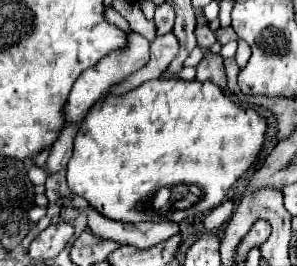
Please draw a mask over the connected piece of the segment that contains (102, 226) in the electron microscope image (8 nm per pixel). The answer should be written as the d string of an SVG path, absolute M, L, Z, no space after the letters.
M92 207L88 209L88 229L102 239L112 239L122 245L134 245L142 249L164 243L168 237L180 233L180 225L174 221L148 221L132 225L124 221L112 221Z

